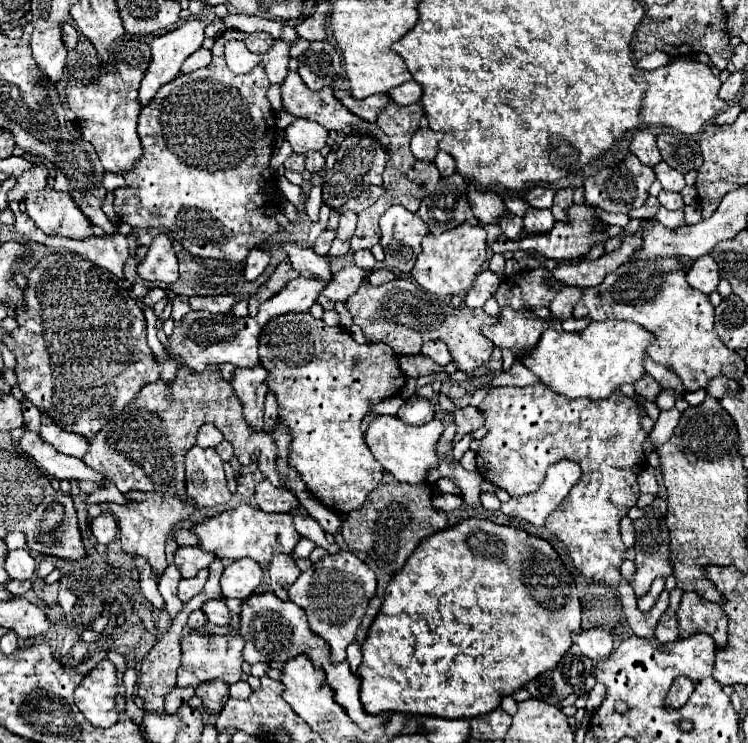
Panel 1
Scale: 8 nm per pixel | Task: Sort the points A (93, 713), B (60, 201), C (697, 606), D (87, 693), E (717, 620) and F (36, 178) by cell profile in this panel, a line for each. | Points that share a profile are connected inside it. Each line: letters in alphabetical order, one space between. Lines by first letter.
A D
B
C E
F

